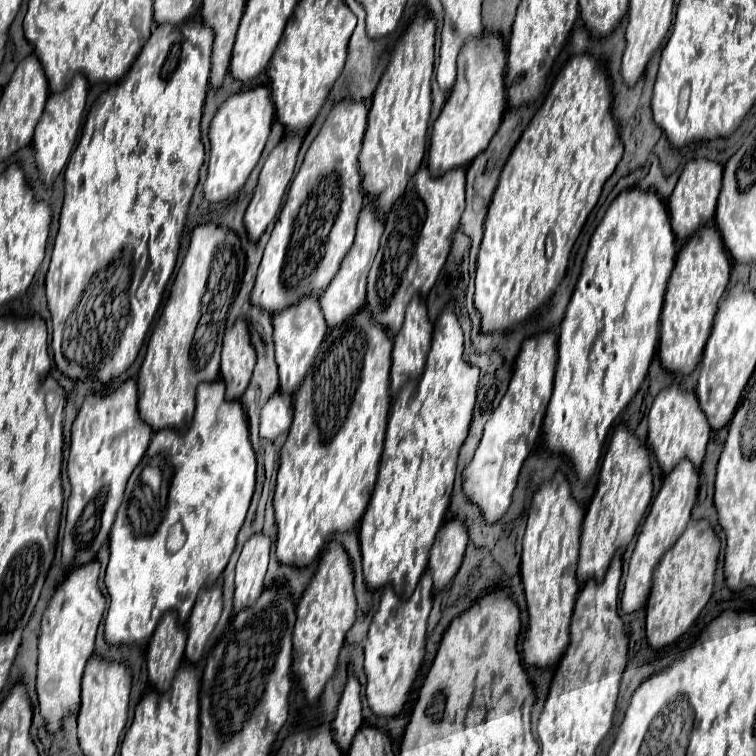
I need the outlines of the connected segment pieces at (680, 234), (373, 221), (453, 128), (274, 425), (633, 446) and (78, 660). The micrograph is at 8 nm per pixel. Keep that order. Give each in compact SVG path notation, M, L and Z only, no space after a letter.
M691 160L685 164L675 190L669 198L669 214L671 214L671 226L675 236L683 242L687 240L701 224L705 224L707 220L713 218L715 214L715 204L717 204L717 196L721 190L721 174L723 174L723 166L713 162L713 160Z
M367 202L359 214L359 222L357 222L357 234L355 234L355 242L349 250L349 254L343 258L339 272L335 274L335 278L331 280L331 284L327 286L327 290L321 296L321 308L325 314L325 320L329 322L329 328L341 324L347 316L355 314L363 304L365 304L365 286L367 286L367 274L369 268L373 264L373 258L379 250L379 238L383 234L383 220L377 216L377 210L371 202Z
M485 32L481 38L469 38L469 42L465 42L457 56L457 82L431 130L427 166L433 176L441 176L455 166L467 166L495 136L507 106L505 66L507 50L499 36Z
M273 394L269 402L261 408L261 438L275 440L279 434L285 434L293 420L293 398L289 394Z
M619 424L611 434L607 452L601 462L597 490L583 520L581 550L577 564L577 576L581 582L589 578L601 582L605 578L607 566L615 550L625 548L633 540L635 530L651 502L651 494L653 494L653 478L649 468L649 454L647 450L641 448L639 438L625 424Z
M93 560L77 570L69 570L65 580L51 596L39 632L39 662L37 662L37 696L39 708L47 722L49 732L61 728L61 720L79 708L79 686L85 662L95 648L95 632L105 610L105 598L97 584L99 562Z

